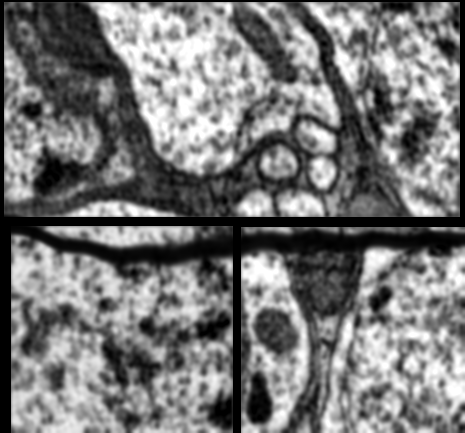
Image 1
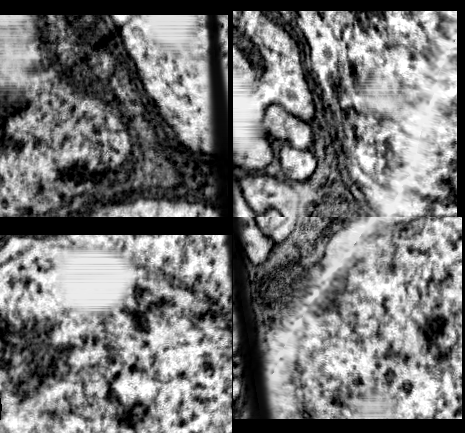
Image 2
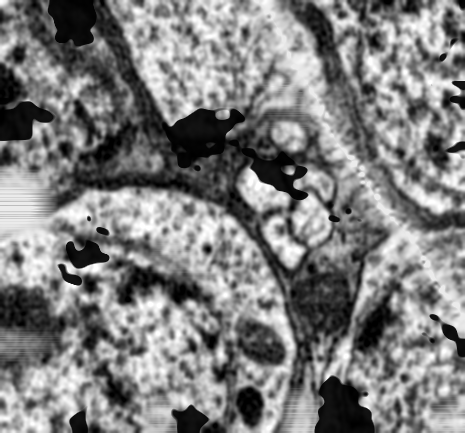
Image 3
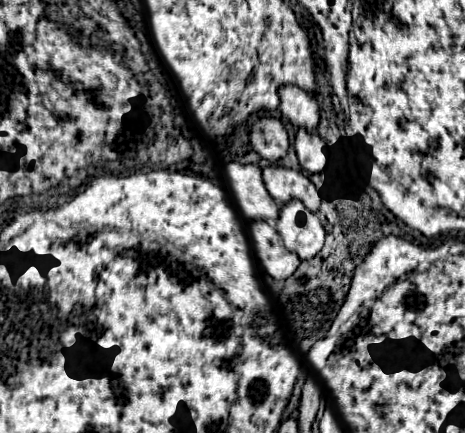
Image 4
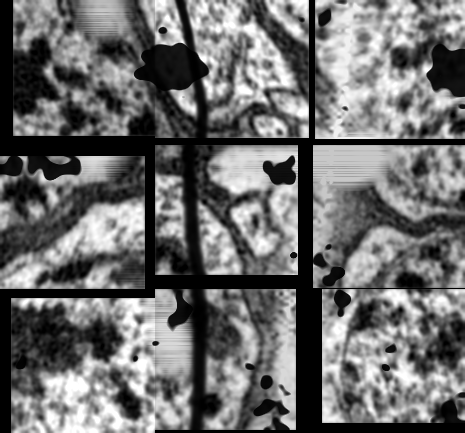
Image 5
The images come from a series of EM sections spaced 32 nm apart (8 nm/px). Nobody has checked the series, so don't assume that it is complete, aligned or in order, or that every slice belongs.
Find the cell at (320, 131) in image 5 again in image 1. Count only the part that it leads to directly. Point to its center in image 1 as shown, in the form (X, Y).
(322, 171)

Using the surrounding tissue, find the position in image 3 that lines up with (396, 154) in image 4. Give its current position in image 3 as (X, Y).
(409, 141)

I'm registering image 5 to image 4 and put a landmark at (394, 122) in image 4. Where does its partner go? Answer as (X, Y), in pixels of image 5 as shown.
(398, 101)

